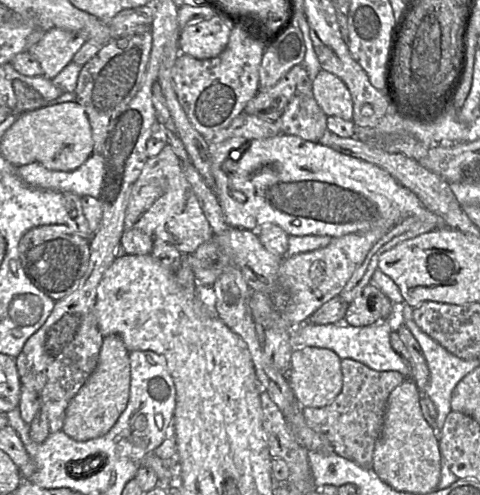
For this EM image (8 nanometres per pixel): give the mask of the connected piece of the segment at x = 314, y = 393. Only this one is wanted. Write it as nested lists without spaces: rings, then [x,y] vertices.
[[[311,346],[294,348],[288,380],[297,401],[303,408],[327,406],[342,390],[341,359],[333,351],[325,348]]]

